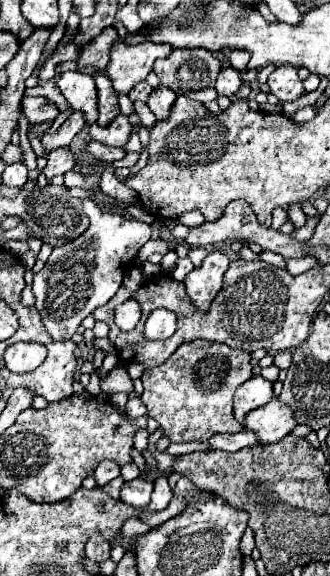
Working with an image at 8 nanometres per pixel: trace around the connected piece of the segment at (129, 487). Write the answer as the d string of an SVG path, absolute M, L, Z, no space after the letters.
M133 479L133 481L127 481L123 485L121 501L127 501L129 505L135 505L135 507L147 507L151 491L153 491L153 483L151 481Z

